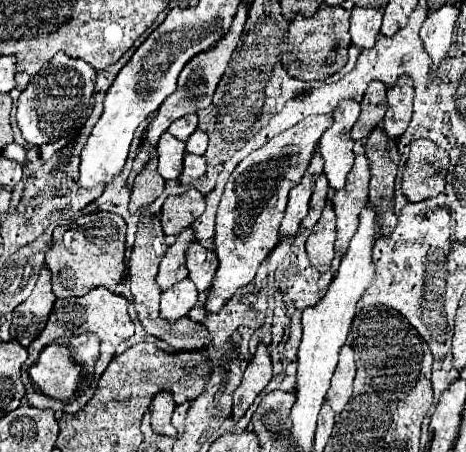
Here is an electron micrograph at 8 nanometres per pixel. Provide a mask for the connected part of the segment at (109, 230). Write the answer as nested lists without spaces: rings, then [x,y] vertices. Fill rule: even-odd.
[[[91,212],[79,216],[69,228],[57,226],[49,250],[45,252],[45,264],[51,270],[53,292],[59,298],[83,296],[91,288],[105,286],[115,290],[115,286],[125,276],[125,220],[113,212]]]

